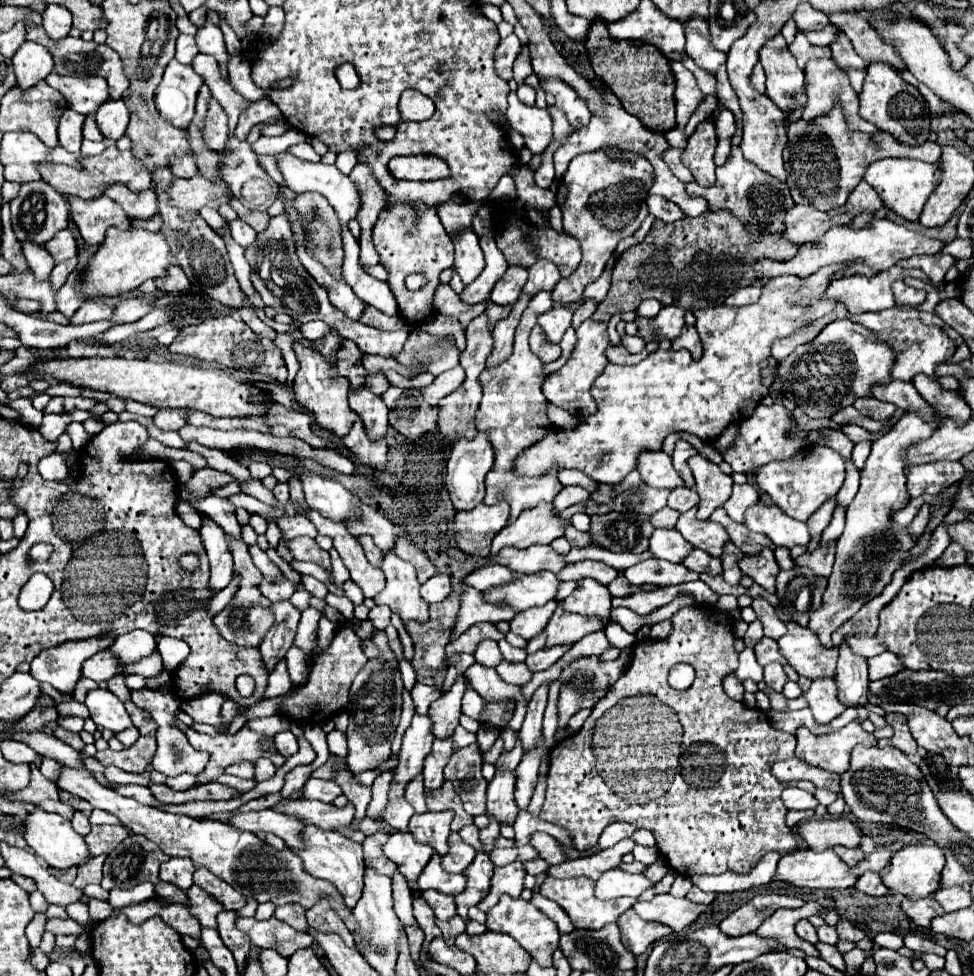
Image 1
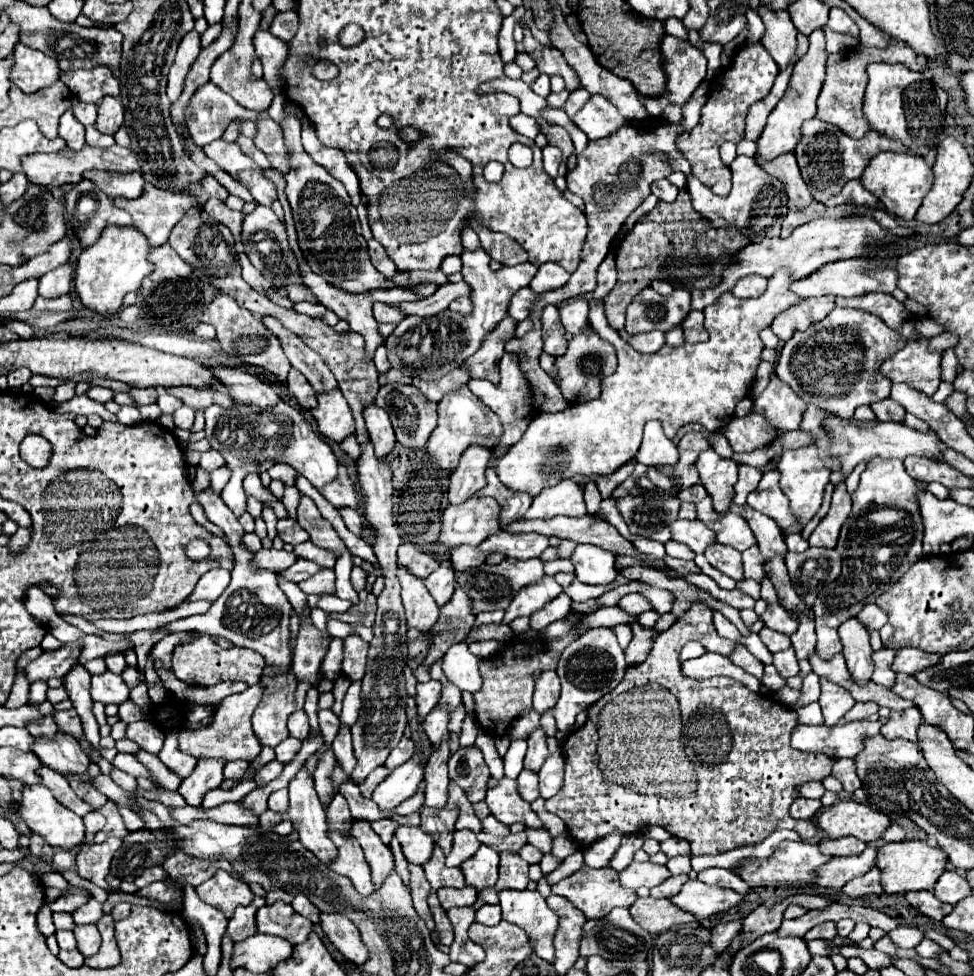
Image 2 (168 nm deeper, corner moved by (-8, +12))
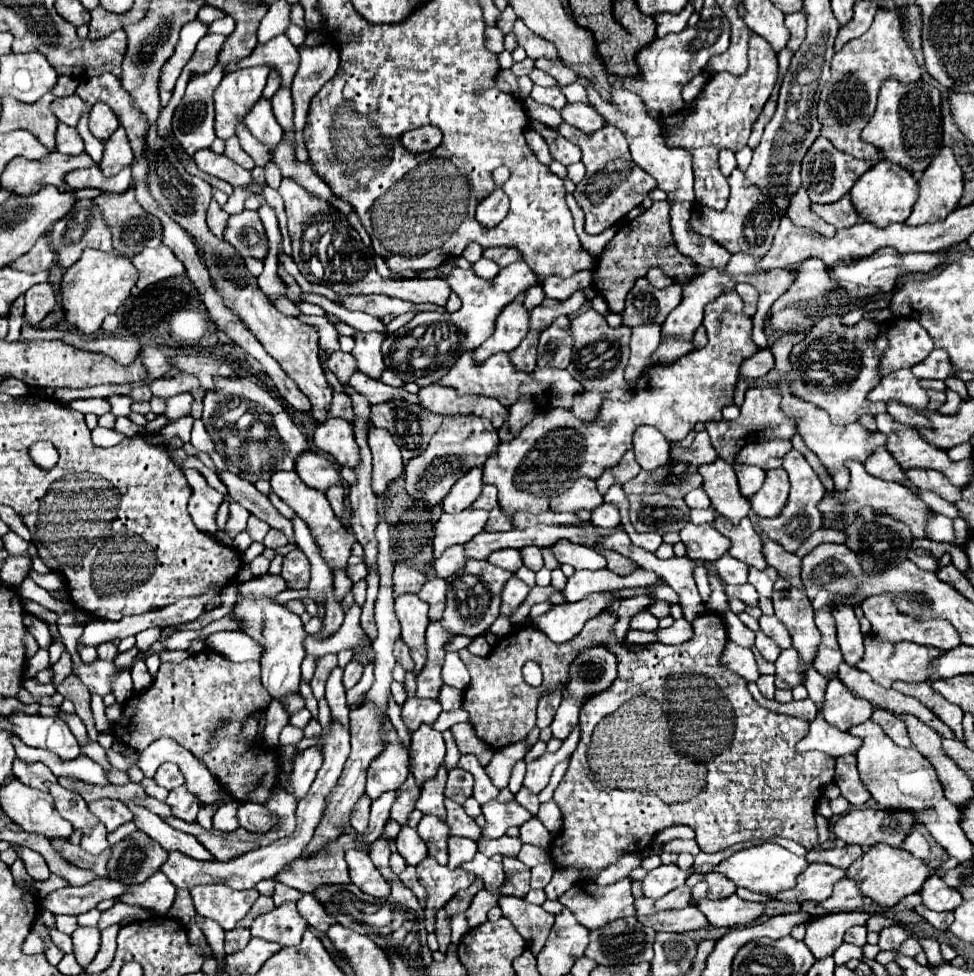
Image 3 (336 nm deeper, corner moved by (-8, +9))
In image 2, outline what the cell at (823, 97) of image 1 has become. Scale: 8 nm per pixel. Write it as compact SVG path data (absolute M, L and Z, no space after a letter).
M891 39L891 43L885 49L869 47L865 51L850 50L843 51L843 53L829 54L829 59L827 59L827 77L825 77L823 89L821 89L819 99L817 99L817 105L819 105L817 117L821 121L833 123L845 135L855 137L855 139L861 139L869 131L869 125L865 121L865 115L863 115L861 107L863 107L863 95L865 95L865 87L867 87L865 69L871 63L903 63L911 71L923 71L917 53L909 45L905 45L905 43L897 41L897 39Z

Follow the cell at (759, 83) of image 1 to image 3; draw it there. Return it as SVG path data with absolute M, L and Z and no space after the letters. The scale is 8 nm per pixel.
M751 34L747 72L741 76L733 76L729 72L713 74L703 92L691 104L685 106L683 114L663 122L669 124L665 126L665 144L671 148L673 146L683 148L693 156L697 202L711 206L715 210L723 210L727 206L729 184L719 170L717 154L721 148L731 148L737 152L747 144L751 126L761 114L765 102L769 100L775 82L777 82L777 56L761 36Z

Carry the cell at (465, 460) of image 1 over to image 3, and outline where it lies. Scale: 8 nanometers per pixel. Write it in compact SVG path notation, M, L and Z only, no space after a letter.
M471 468L457 484L451 488L451 492L443 500L443 512L455 514L465 508L469 508L477 496L483 490L483 480L481 480L481 468Z

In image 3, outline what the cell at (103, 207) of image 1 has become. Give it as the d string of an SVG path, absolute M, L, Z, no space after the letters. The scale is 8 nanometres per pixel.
M91 198L75 200L65 218L53 224L51 238L63 268L73 266L85 248L99 248L103 252L113 250L109 226Z

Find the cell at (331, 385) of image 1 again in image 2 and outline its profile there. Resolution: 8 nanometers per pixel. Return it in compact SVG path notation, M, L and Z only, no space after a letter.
M333 389L333 393L321 395L319 405L317 409L311 409L311 415L315 417L319 433L335 443L341 443L355 433L355 421L353 421L351 409L339 389Z

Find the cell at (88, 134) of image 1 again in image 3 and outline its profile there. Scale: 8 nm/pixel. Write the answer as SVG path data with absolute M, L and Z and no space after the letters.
M65 96L65 98L57 98L53 104L51 104L55 116L65 122L67 126L77 126L77 120L81 118L81 112L87 108L87 104L77 96Z

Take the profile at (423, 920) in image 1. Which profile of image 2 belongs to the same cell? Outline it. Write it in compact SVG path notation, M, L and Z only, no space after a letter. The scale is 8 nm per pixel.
M435 893L429 895L429 907L431 907L431 913L433 913L433 919L435 919L435 925L437 925L437 935L439 935L441 943L451 945L453 943L453 927L449 923L445 909L439 905L439 899L437 899Z

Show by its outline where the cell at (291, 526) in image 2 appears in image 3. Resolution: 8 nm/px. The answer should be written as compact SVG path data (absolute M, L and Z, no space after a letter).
M269 530L269 534L265 536L263 544L265 544L265 546L269 546L269 548L273 548L273 550L277 550L277 548L281 548L281 546L287 546L287 544L289 544L289 538L287 538L283 532Z

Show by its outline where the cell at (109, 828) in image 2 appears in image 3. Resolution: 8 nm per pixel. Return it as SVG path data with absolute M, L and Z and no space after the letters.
M103 798L103 800L89 804L89 810L107 826L107 832L117 830L121 824L133 818L133 814L129 812L125 804L121 804L119 800L111 800L111 798Z

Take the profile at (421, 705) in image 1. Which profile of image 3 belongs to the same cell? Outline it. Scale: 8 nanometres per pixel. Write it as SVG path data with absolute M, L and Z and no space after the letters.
M409 698L405 704L403 704L403 722L405 726L415 732L423 722L425 724L433 724L437 720L437 716L441 714L441 704L437 700L429 700L429 698Z

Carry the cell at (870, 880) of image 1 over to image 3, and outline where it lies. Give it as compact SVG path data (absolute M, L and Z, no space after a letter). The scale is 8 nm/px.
M841 880L835 886L833 896L821 902L821 906L827 912L853 912L853 910L863 910L871 904L873 902L867 896L861 896L861 890L857 888L855 880Z

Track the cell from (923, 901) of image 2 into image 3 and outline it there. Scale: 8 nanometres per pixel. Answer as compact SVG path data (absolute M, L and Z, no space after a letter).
M923 904L915 906L915 912L917 912L919 916L923 916L923 918L925 918L931 926L935 926L937 930L947 930L947 928L951 926L951 922L953 922L953 912L935 912L935 910L925 908Z

